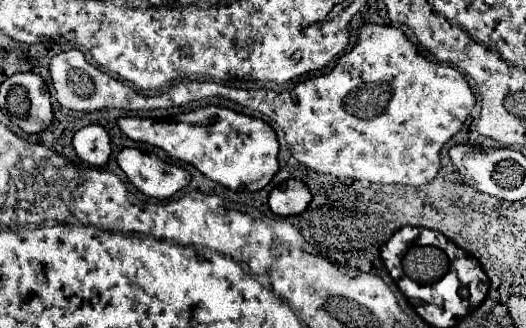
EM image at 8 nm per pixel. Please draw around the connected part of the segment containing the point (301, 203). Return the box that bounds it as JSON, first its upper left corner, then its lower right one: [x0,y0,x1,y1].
[269,178,311,216]

